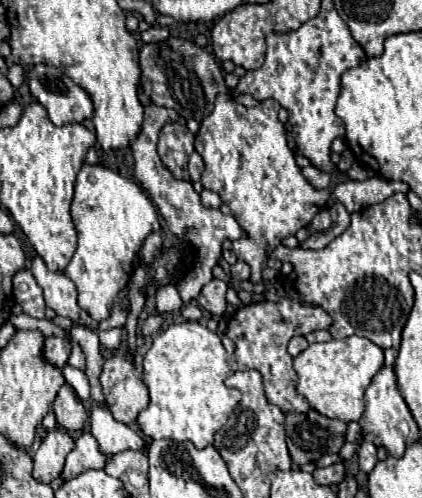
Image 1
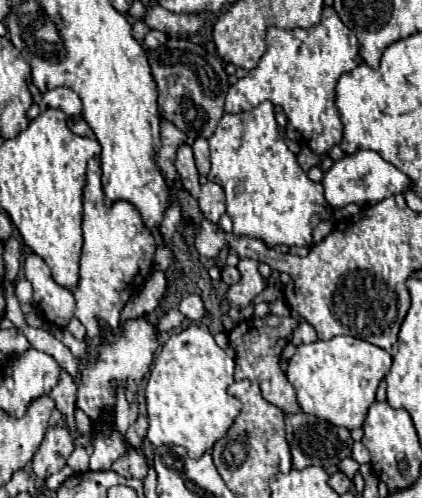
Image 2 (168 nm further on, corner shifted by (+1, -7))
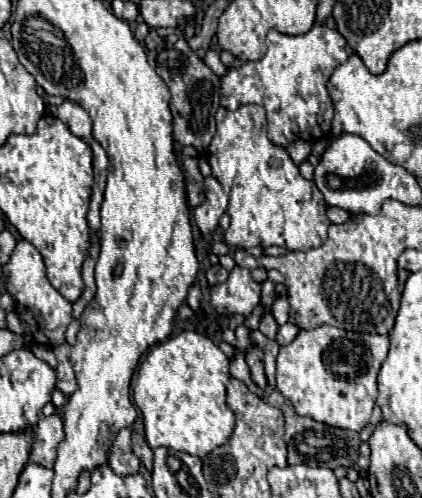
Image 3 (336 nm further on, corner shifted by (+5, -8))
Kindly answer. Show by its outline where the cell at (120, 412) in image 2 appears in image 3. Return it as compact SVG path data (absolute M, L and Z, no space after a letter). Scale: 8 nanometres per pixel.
M122 428L116 434L116 440L112 444L110 450L110 460L108 466L120 474L120 476L128 476L128 474L136 474L140 468L140 460L132 454L132 444L130 444L130 428Z

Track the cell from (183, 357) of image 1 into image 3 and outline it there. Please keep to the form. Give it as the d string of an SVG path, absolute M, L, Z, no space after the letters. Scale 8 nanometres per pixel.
M184 330L178 336L152 346L138 370L138 380L134 384L134 394L132 394L136 406L144 416L146 440L150 448L166 446L204 458L210 450L222 446L230 438L230 432L234 430L234 412L226 404L228 380L230 380L228 356L208 336Z

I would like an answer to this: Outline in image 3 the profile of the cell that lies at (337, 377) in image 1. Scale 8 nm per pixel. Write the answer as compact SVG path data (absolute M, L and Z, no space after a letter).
M318 326L310 332L302 330L292 344L280 348L276 384L282 396L292 402L298 416L310 416L328 426L358 432L370 422L378 398L376 376L386 356L386 336L354 334L330 326Z

